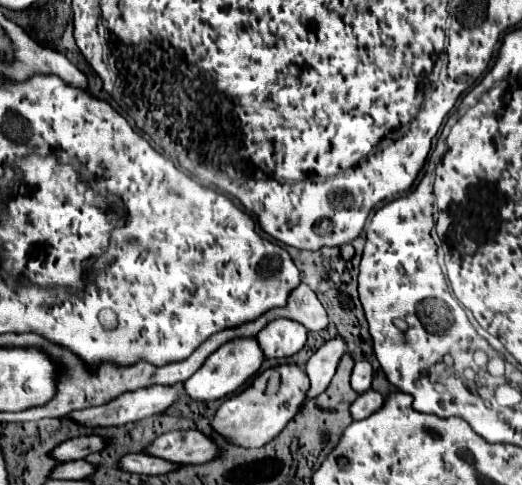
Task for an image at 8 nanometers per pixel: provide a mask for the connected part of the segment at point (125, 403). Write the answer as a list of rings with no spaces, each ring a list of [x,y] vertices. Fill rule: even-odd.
[[[178,383],[174,387],[158,385],[158,387],[140,389],[140,391],[130,391],[106,405],[72,411],[70,419],[74,419],[76,423],[82,423],[84,427],[90,427],[90,429],[126,425],[126,423],[134,423],[134,421],[164,413],[164,409],[170,407],[178,399],[180,393],[182,393],[182,383]]]

